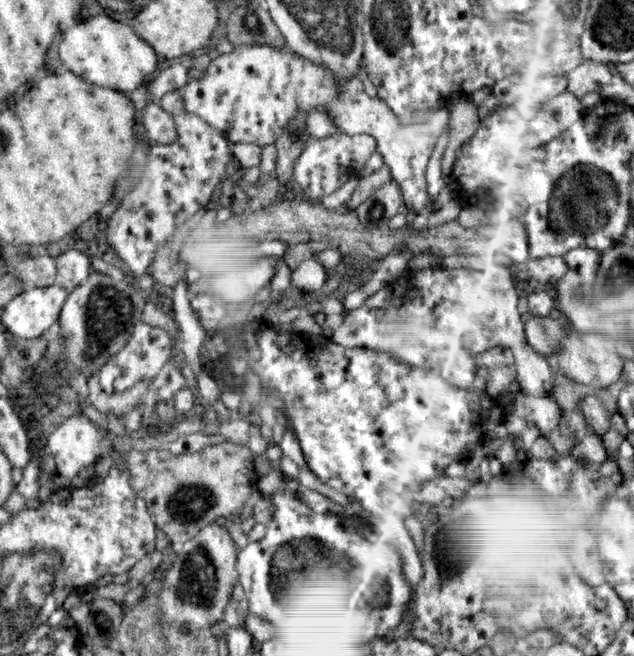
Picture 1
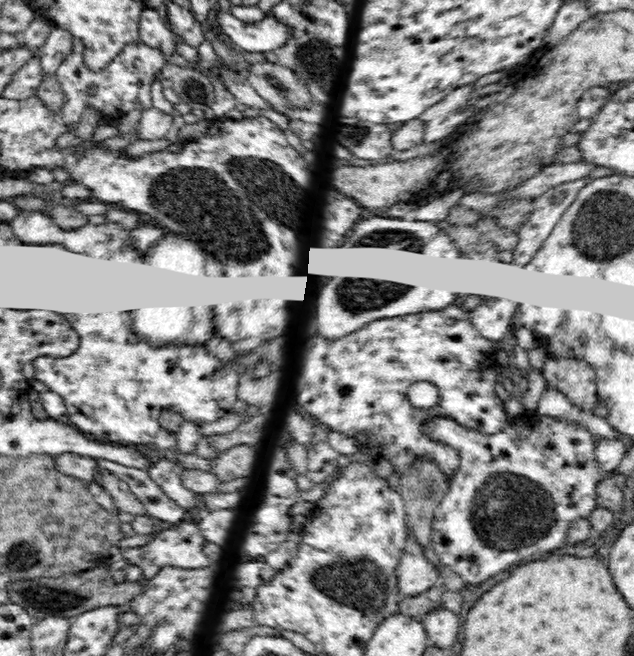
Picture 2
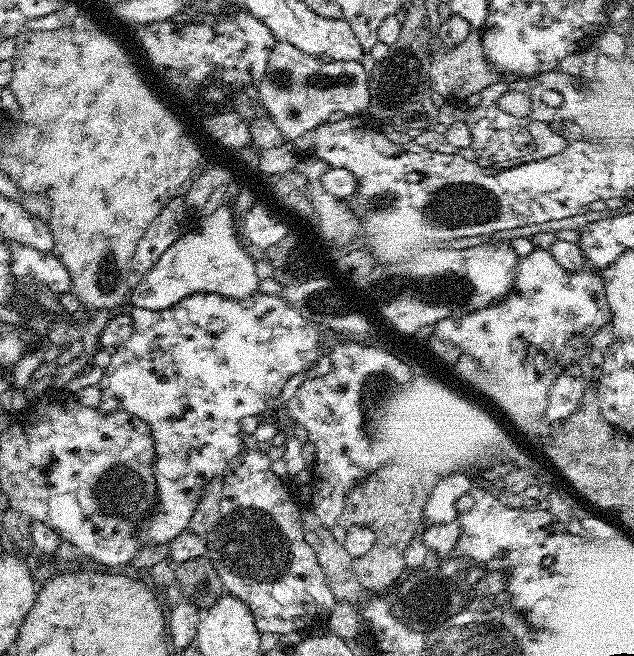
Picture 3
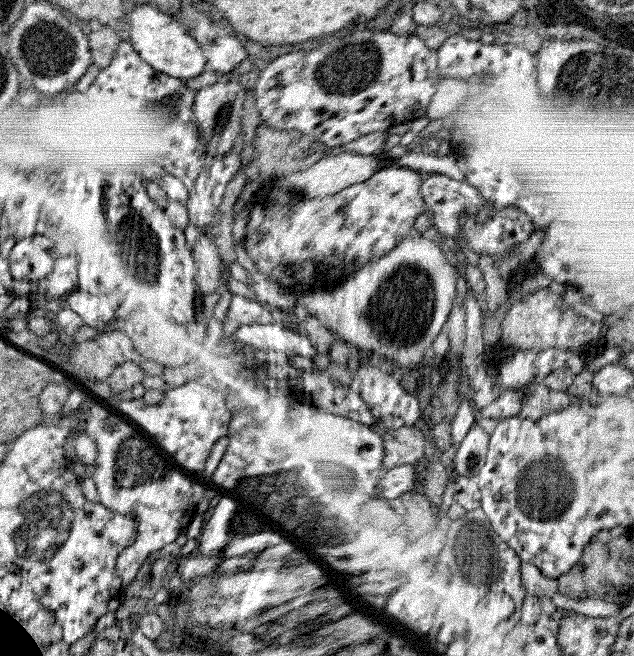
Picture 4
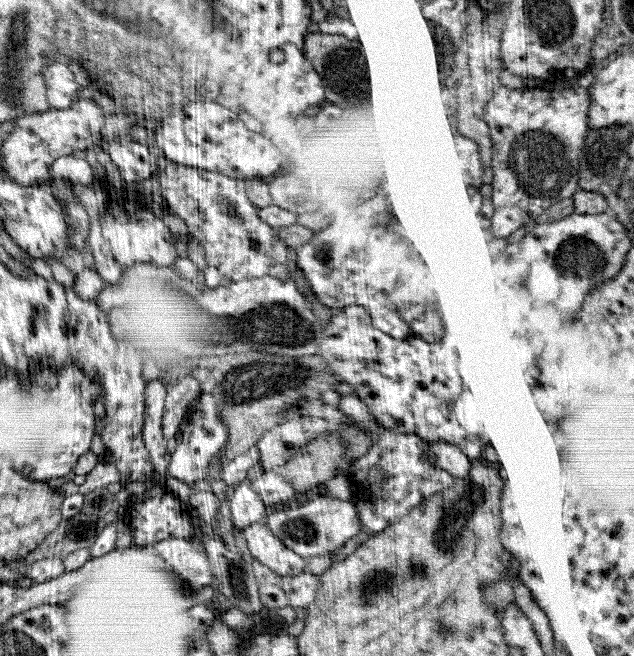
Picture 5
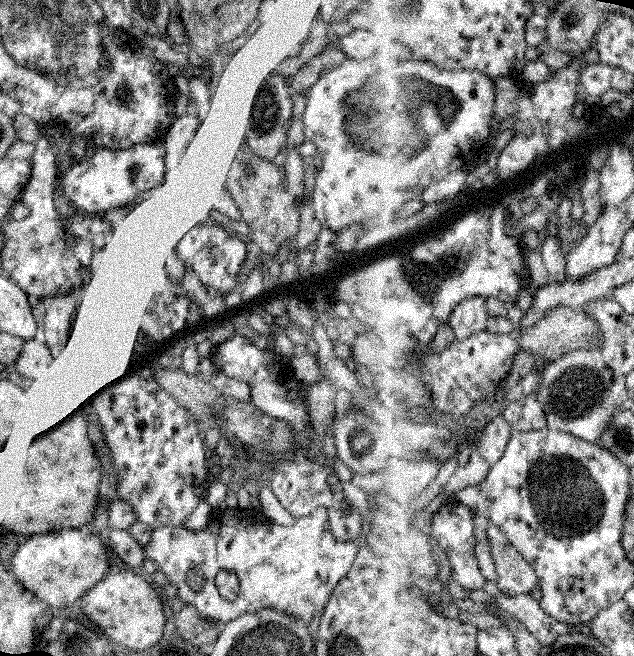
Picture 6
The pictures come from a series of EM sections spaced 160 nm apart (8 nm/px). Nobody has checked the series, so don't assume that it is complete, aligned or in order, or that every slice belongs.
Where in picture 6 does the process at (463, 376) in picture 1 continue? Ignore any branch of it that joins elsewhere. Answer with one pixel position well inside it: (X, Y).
(471, 314)

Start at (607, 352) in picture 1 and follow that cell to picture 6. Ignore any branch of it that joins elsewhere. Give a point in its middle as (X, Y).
(565, 329)

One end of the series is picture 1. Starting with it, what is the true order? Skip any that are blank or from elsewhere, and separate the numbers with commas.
1, 6, 4, 2, 3, 5

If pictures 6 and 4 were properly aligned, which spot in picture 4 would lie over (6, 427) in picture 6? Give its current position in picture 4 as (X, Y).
(270, 15)

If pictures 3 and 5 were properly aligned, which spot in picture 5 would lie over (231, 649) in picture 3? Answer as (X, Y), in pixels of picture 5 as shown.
(609, 91)

